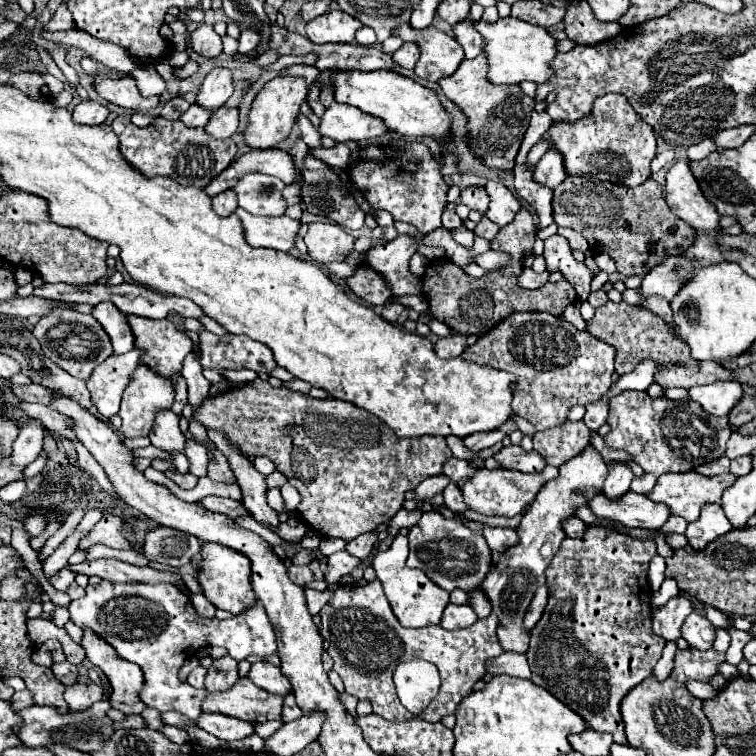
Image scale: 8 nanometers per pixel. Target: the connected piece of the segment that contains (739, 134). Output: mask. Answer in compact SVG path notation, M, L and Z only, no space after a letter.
M739 126L733 130L721 130L711 140L715 142L717 148L739 148L753 132L755 132L753 126Z

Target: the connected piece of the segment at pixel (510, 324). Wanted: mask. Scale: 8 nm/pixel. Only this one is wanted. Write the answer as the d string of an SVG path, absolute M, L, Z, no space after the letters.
M513 312L509 318L499 322L489 334L481 336L475 346L465 350L463 360L489 364L497 370L505 370L517 376L515 396L513 396L513 410L517 416L529 420L535 430L547 430L559 426L567 420L567 414L573 406L597 402L605 392L611 388L611 374L613 374L613 360L615 350L613 346L599 342L599 338L591 336L589 332L579 332L573 324L565 322L563 318L551 316L547 312Z

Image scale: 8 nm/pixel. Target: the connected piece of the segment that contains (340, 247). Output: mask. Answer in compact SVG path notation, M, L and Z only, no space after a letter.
M311 222L305 234L307 252L317 264L347 260L353 252L353 242L355 238L343 226L331 222Z

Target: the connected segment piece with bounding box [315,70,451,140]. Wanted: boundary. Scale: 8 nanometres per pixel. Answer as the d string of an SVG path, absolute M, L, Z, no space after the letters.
M323 70L315 82L319 88L331 86L335 102L355 106L361 112L383 120L389 130L395 130L401 136L409 136L409 138L427 136L427 138L441 138L441 140L447 138L447 128L449 128L451 118L439 104L437 94L397 72L391 72L391 70L373 70L373 72Z

